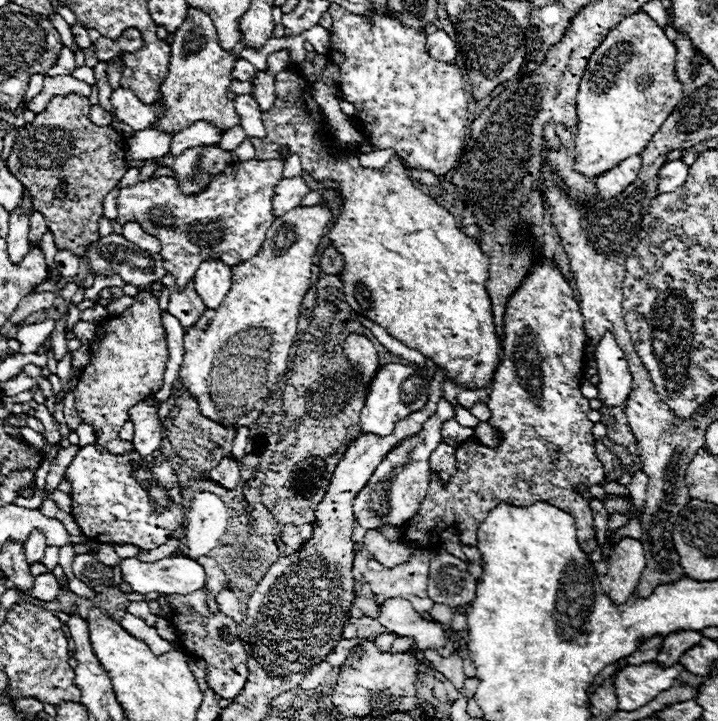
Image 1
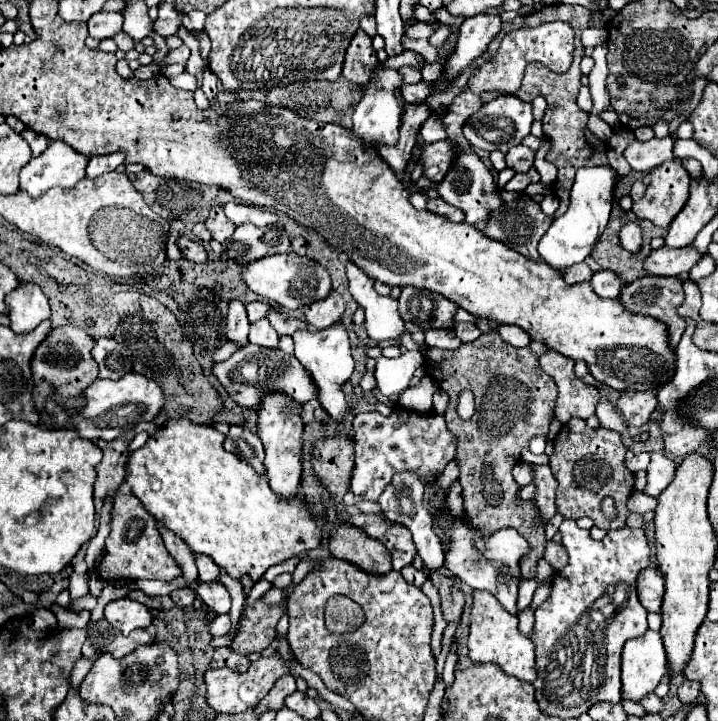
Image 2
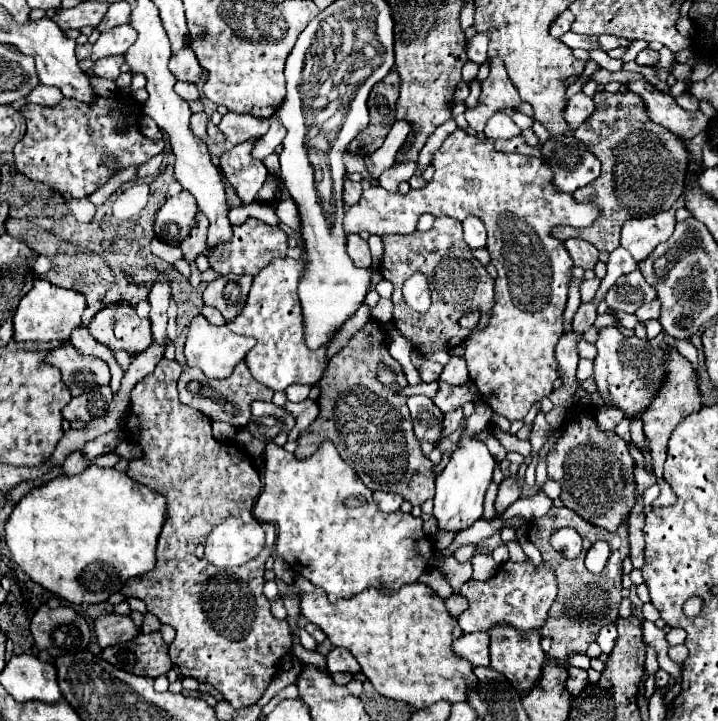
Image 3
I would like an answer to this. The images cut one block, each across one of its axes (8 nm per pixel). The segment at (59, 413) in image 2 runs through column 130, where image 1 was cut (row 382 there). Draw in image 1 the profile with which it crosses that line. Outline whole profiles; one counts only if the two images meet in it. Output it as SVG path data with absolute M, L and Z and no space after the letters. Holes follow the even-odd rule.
M386 364L370 384L364 408L360 412L360 432L376 436L392 434L396 422L408 418L412 412L418 412L426 404L428 388L430 378L426 376L426 370L406 364Z

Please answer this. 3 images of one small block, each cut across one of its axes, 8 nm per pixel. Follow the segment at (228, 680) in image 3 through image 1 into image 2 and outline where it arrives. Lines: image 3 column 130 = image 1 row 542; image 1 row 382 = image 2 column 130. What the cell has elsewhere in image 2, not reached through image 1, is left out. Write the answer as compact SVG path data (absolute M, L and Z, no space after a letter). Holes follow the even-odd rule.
M118 492L114 496L114 514L112 514L112 532L106 538L106 554L98 564L98 576L102 580L140 580L154 578L162 582L172 582L182 576L180 566L166 554L162 538L156 528L154 516L142 506L142 502L132 492Z

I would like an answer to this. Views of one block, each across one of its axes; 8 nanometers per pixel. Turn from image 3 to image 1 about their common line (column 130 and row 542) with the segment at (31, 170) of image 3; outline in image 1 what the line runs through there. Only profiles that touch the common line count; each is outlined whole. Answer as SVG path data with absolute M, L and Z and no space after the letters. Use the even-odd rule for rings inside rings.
M80 446L66 470L72 484L72 511L82 534L94 542L134 544L152 550L170 540L170 534L184 522L184 506L176 472L162 458L142 458L136 450L126 456L112 456L102 446Z

